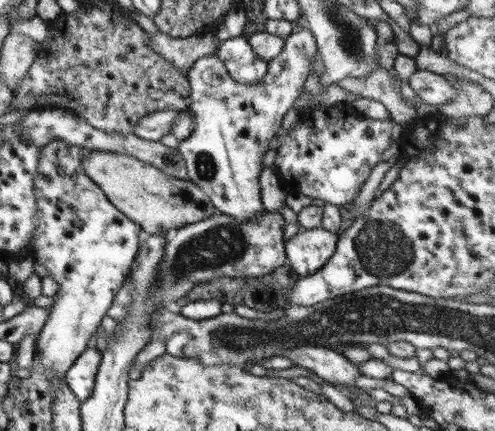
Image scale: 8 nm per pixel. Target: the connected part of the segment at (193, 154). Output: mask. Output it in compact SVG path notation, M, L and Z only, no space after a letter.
M306 29L291 32L284 43L281 52L268 61L267 72L260 80L251 85L235 82L226 74L223 64L215 56L203 56L193 62L186 79L189 85L188 111L192 114L191 134L178 142L177 153L184 160L187 178L194 182L207 196L211 205L220 213L232 216L238 222L253 222L263 213L260 202L258 176L261 158L268 150L271 138L280 129L282 116L291 108L291 104L301 94L304 80L310 74L311 62L315 58L316 42L313 35Z

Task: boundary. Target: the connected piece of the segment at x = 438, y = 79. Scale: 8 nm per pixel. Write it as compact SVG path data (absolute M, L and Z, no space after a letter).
M416 70L407 80L418 101L433 106L453 100L456 90L445 78L427 70Z

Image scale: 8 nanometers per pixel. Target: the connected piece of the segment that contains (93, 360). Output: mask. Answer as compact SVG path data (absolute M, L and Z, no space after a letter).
M87 347L65 371L63 381L79 403L90 398L99 363L99 351Z

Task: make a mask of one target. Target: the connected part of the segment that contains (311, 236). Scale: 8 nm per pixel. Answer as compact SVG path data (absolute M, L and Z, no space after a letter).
M320 226L303 229L284 242L285 264L299 277L313 274L334 253L337 237Z

